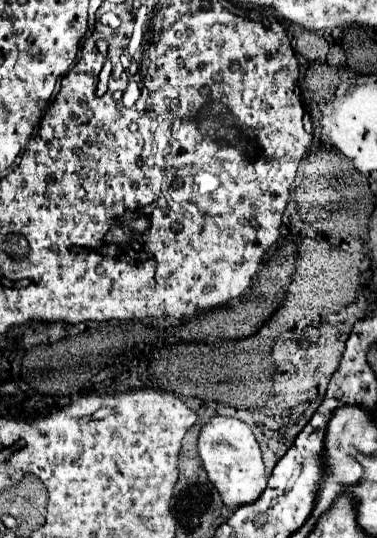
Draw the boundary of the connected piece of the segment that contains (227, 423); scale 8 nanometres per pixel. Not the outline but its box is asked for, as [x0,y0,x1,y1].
[198,416,268,510]

